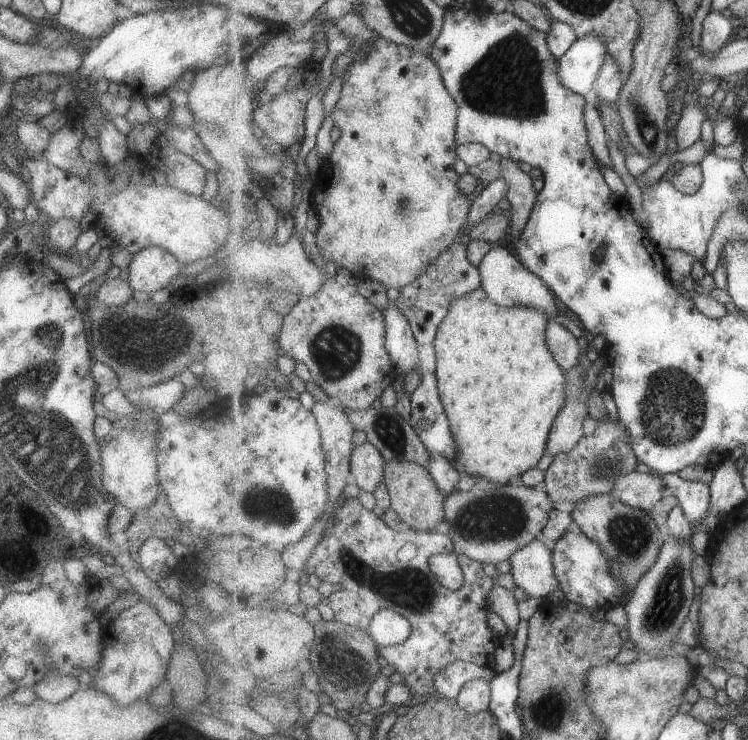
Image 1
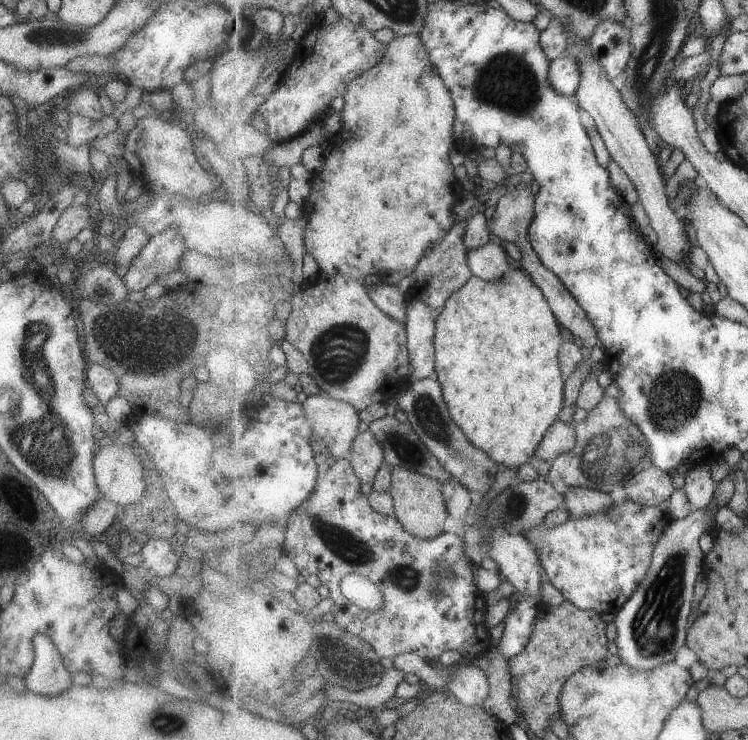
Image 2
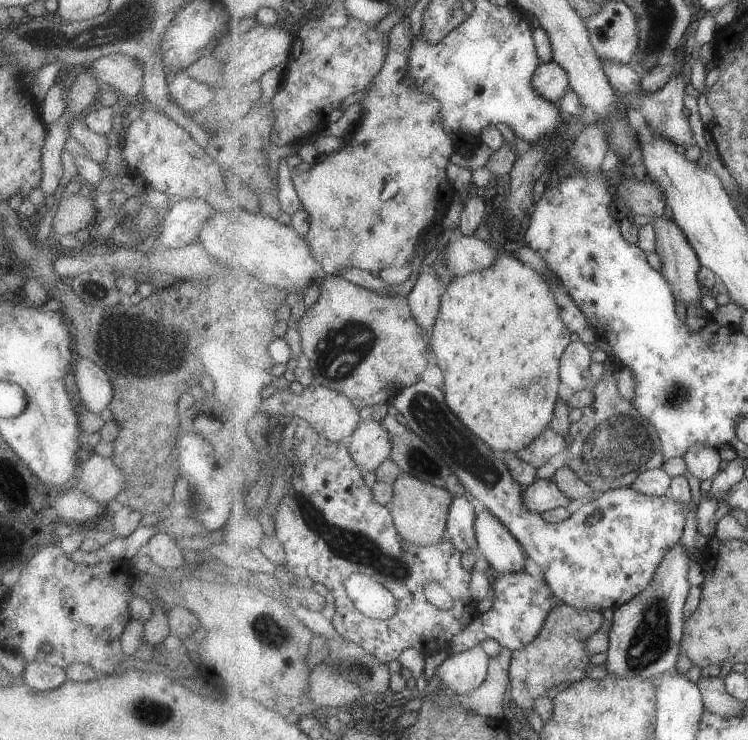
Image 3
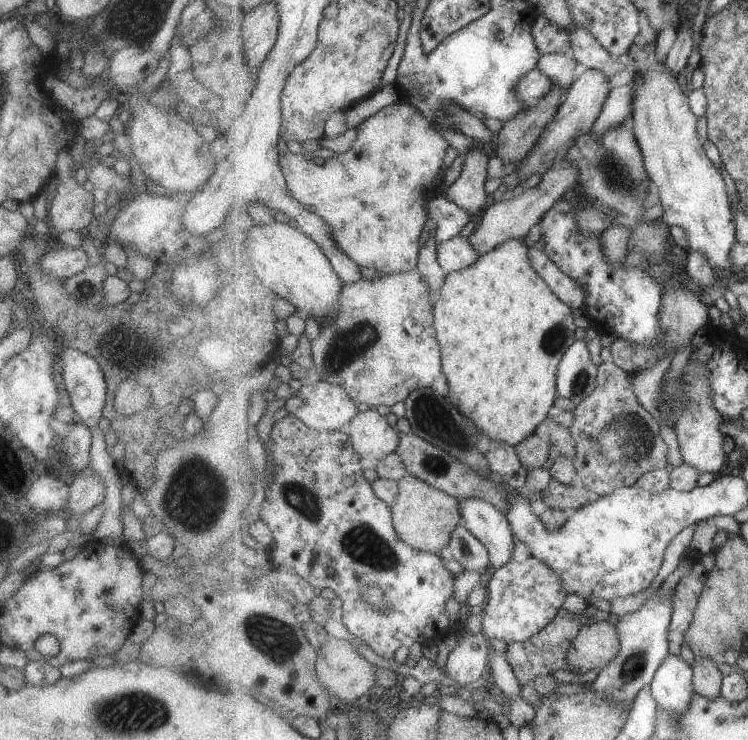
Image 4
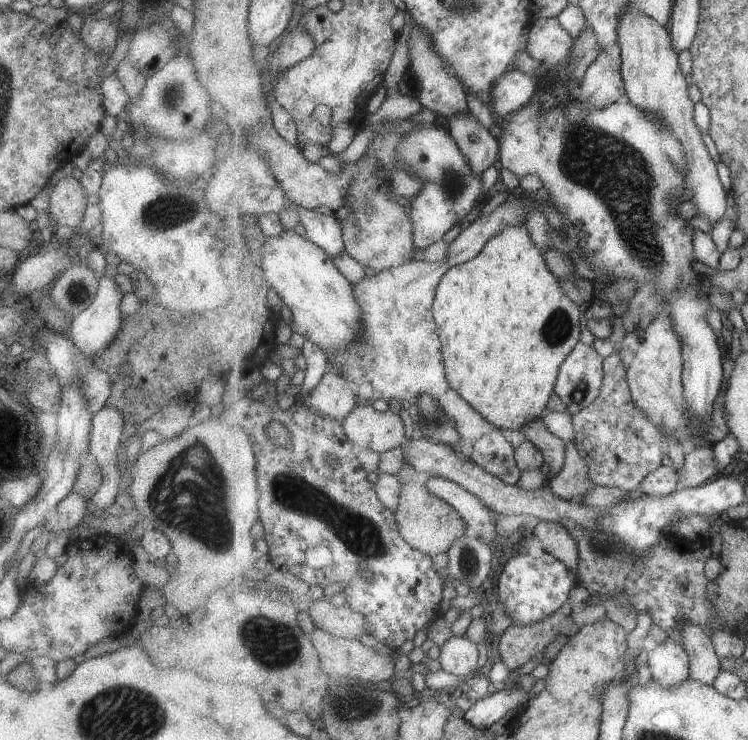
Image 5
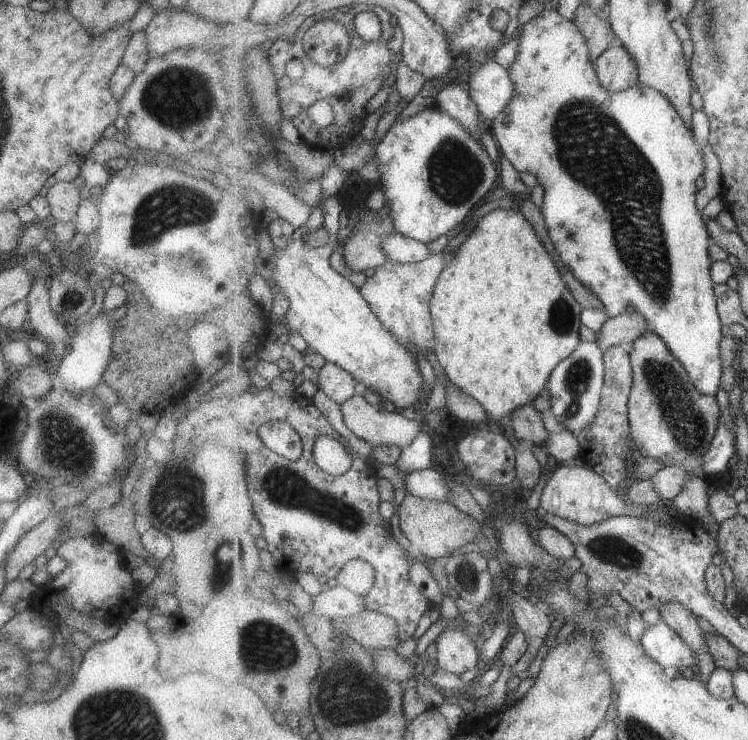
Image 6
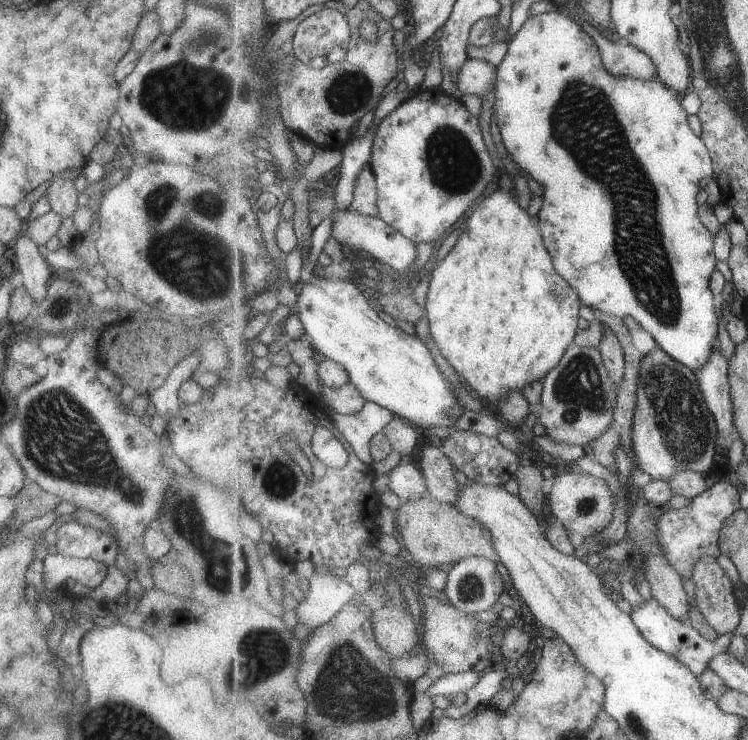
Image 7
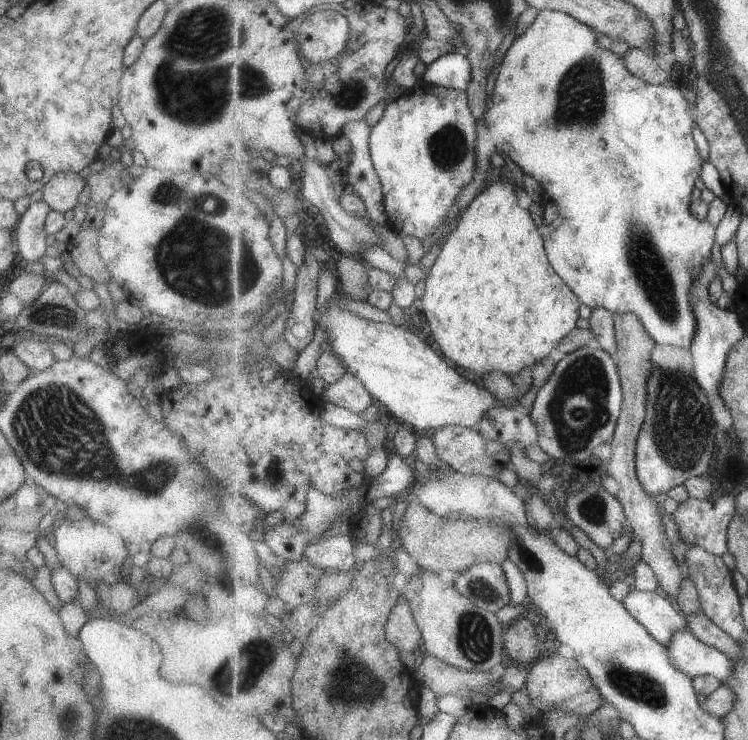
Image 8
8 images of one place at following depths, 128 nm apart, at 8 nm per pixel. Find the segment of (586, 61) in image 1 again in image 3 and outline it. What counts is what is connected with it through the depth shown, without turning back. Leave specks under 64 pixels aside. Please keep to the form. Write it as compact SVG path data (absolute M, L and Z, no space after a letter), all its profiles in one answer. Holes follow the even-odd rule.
M556 61L543 63L534 77L534 88L546 100L557 103L570 90L569 74Z

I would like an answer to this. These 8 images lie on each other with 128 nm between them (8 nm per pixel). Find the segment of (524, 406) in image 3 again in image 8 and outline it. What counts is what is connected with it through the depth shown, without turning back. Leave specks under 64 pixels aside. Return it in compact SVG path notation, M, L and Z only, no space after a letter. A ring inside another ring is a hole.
M493 181L487 189L479 194L478 198L463 214L455 230L444 242L437 260L428 273L425 289L418 306L418 311L425 320L428 333L434 337L433 341L438 345L445 358L453 361L457 367L459 366L467 370L467 372L473 372L482 379L486 375L491 375L495 372L507 374L509 377L515 376L521 370L531 368L545 360L545 358L553 356L552 353L558 348L558 345L577 327L577 320L582 318L580 316L582 304L577 294L553 269L546 252L545 242L540 232L540 226L535 224L535 220L531 218L529 210L523 210L519 206L515 188L509 182Z

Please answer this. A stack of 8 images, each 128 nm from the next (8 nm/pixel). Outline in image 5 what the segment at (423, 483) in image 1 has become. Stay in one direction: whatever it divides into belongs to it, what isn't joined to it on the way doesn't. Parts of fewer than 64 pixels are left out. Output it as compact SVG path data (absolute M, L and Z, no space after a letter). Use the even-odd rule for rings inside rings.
M421 482L404 483L399 508L395 511L400 526L401 536L413 546L429 556L441 552L448 553L456 540L465 536L469 526L458 510L439 496L431 494Z

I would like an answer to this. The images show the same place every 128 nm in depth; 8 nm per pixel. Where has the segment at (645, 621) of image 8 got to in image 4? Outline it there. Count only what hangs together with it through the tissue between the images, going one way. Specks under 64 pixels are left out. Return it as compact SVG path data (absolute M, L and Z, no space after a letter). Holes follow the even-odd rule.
M670 655L650 686L658 708L669 710L677 716L686 716L690 712L696 696L694 668L680 656Z

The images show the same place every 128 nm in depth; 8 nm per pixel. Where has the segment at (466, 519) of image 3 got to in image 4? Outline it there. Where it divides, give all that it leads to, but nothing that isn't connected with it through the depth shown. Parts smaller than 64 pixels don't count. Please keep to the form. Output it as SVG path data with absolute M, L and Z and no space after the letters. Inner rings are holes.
M463 523L459 524L451 534L447 552L449 556L456 559L465 570L477 571L483 578L487 577L485 568L489 570L492 569L487 548Z

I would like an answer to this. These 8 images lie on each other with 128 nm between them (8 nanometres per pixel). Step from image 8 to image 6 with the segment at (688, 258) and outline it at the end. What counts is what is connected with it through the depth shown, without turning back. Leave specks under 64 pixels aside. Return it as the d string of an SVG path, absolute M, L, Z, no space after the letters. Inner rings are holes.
M558 9L543 10L535 18L529 20L522 29L518 56L508 68L511 80L515 82L515 96L513 96L513 100L509 100L509 106L505 110L501 110L501 114L492 121L492 136L499 146L501 155L509 158L519 172L533 174L538 184L543 187L541 212L548 229L548 236L559 255L559 260L589 292L600 300L607 316L617 317L627 306L633 306L641 314L645 314L649 330L665 340L669 350L673 351L677 360L680 360L689 372L695 388L703 394L715 396L717 391L722 388L721 325L723 324L715 294L716 284L712 277L713 262L709 256L709 245L711 245L709 239L712 237L696 204L698 190L697 182L695 182L699 176L703 177L707 170L705 145L701 146L697 142L689 130L689 126L685 124L685 120L679 116L677 108L659 90L641 86L640 83L627 88L627 90L621 90L621 92L611 92L611 90L603 88L603 84L599 82L597 70L595 70L595 60L591 60L590 45L585 34L575 24L575 21L563 18Z

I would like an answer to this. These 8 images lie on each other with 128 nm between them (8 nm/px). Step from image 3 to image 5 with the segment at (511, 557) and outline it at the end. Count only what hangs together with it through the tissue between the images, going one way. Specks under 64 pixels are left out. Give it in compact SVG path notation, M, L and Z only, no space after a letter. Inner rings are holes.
M441 476L429 477L424 485L431 494L439 496L458 510L465 518L470 532L487 543L497 540L499 534L495 532L495 516L478 496L471 494L464 486Z

